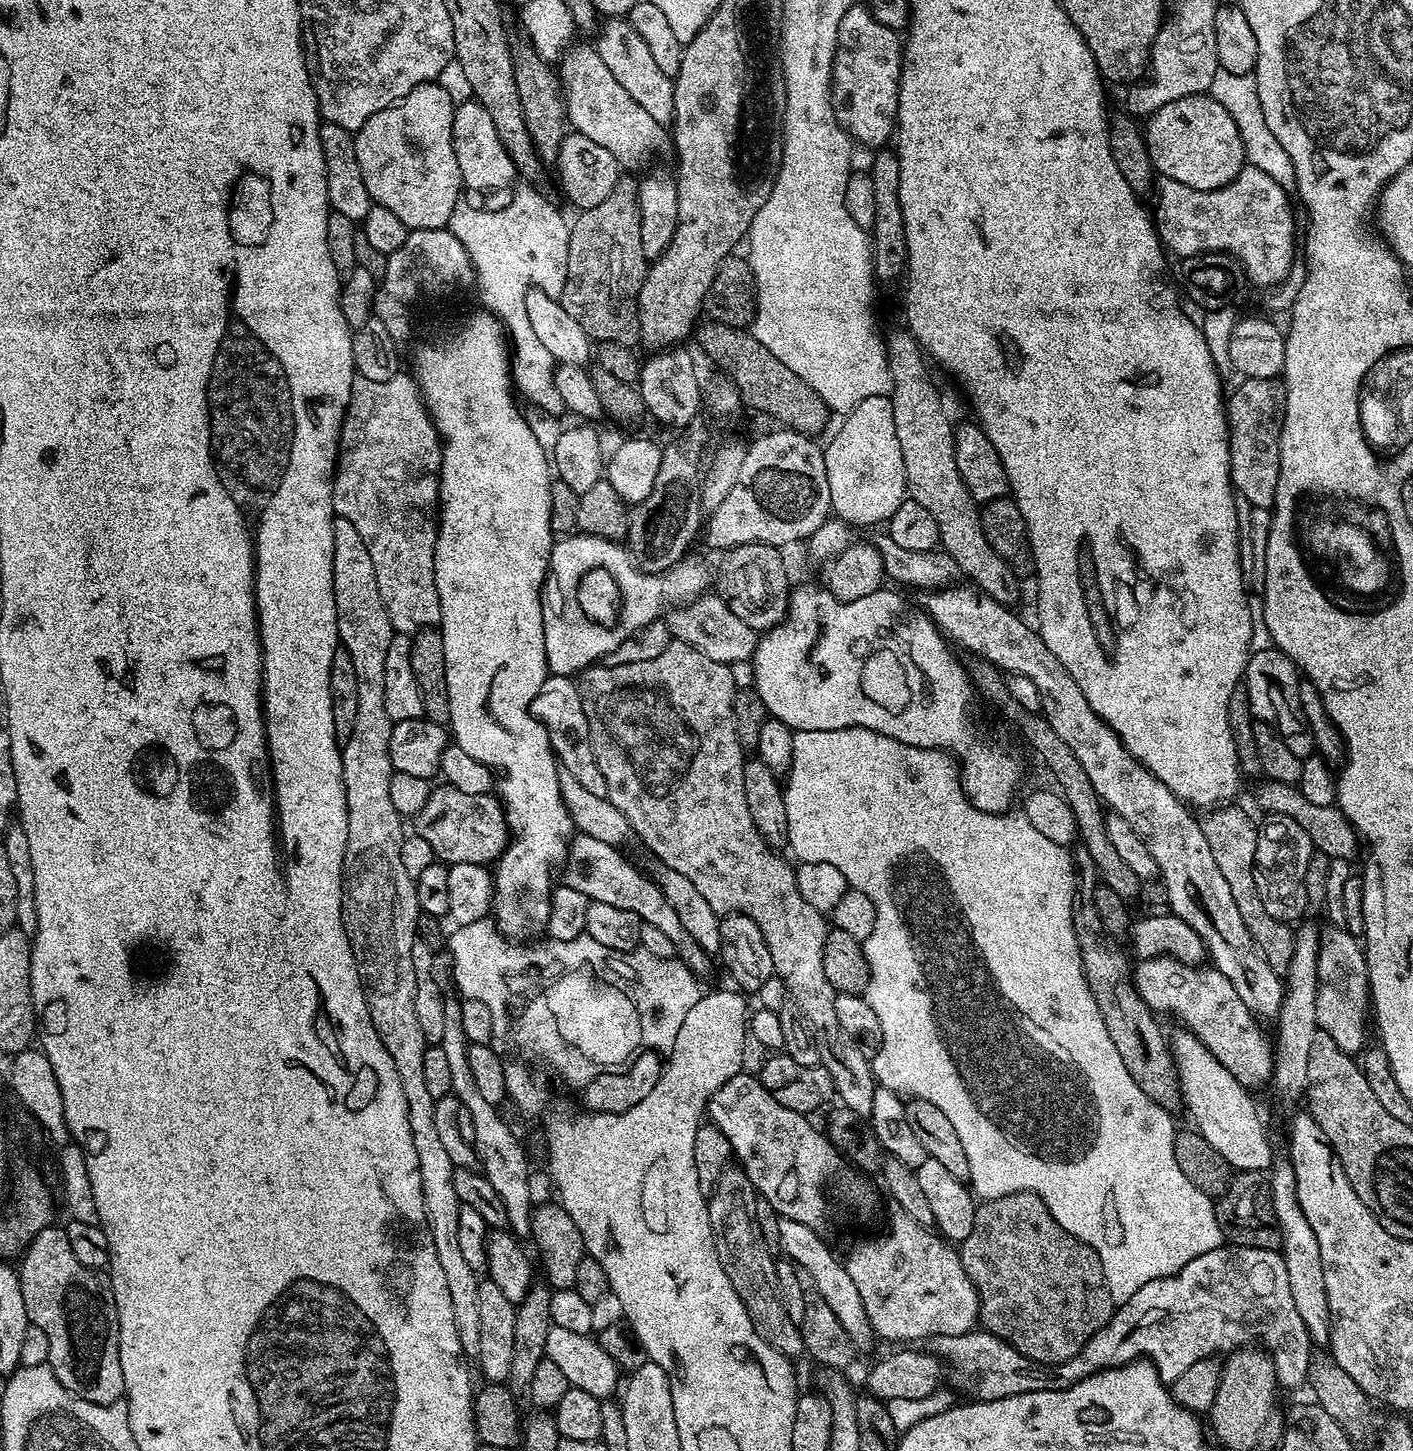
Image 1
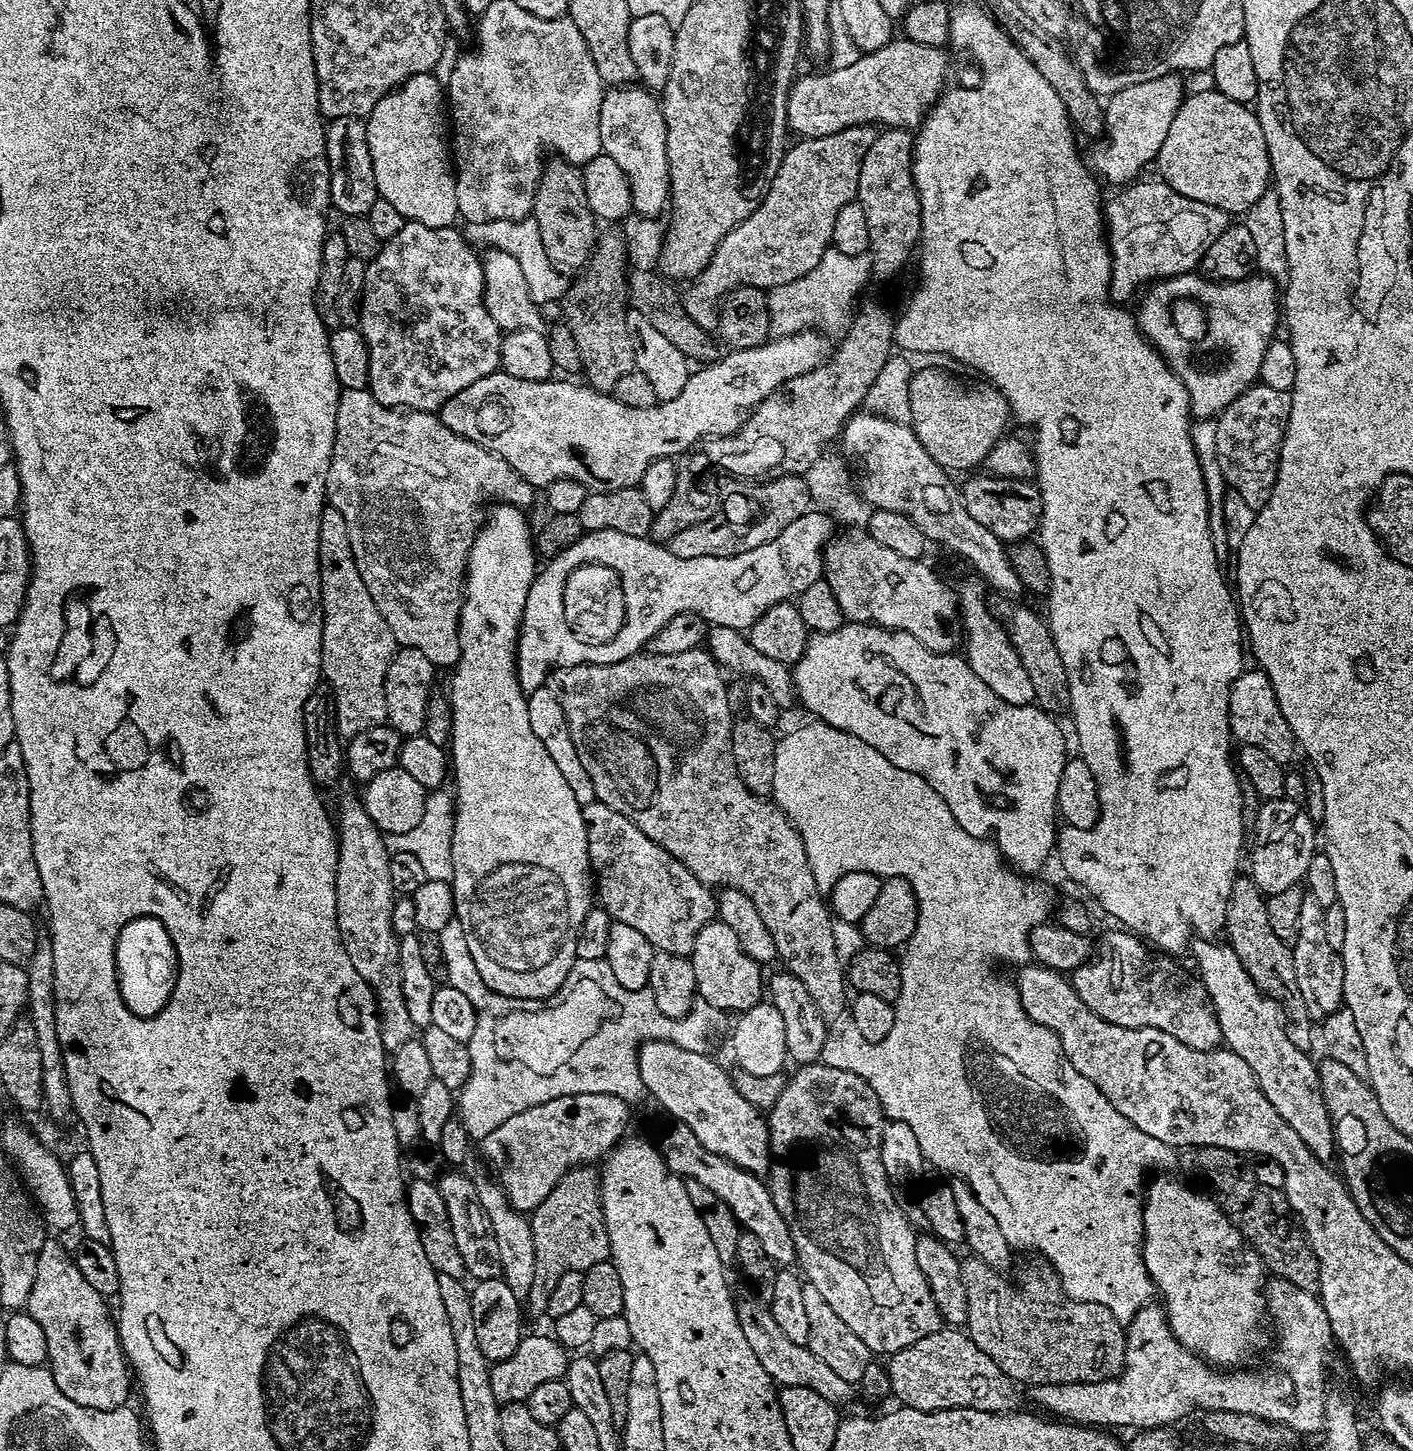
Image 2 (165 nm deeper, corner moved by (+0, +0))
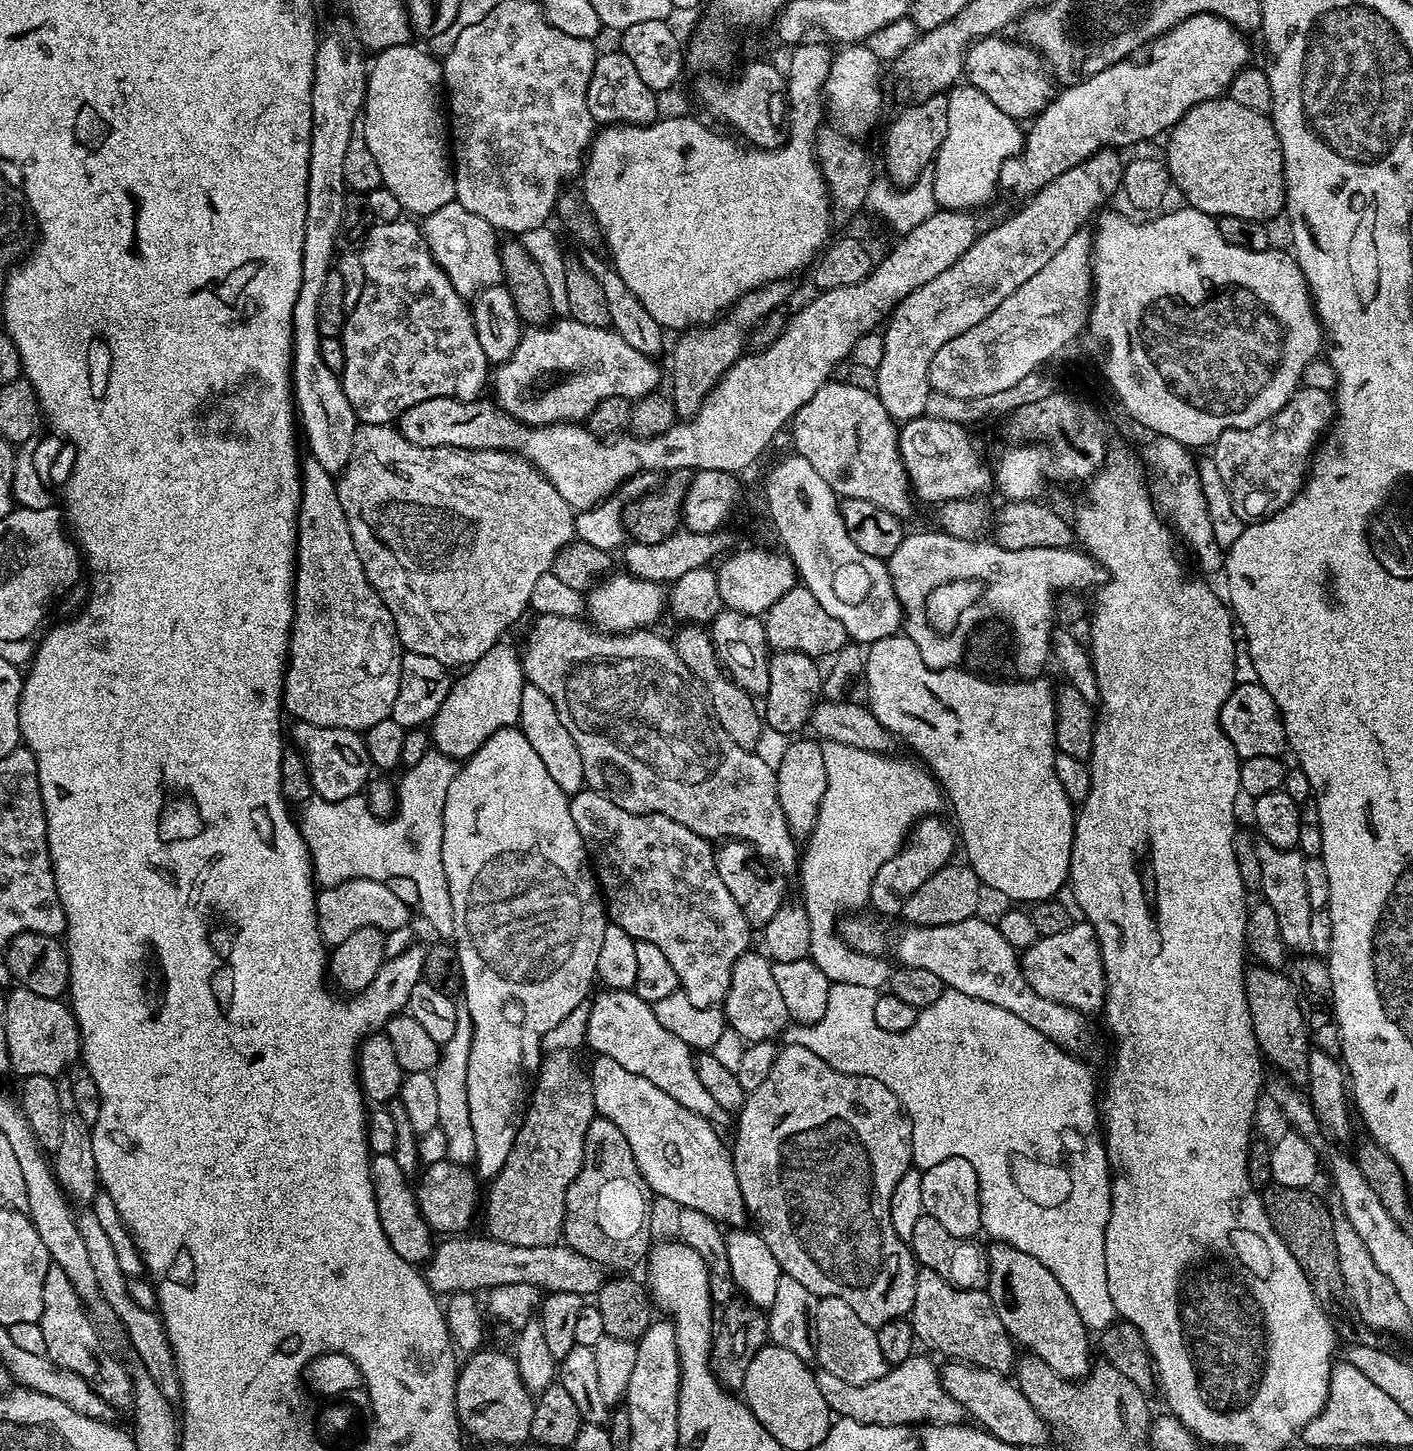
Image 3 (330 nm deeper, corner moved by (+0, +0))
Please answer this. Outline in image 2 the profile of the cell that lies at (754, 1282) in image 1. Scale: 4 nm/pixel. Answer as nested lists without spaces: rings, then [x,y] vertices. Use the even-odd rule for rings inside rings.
[[[741,1299],[736,1313],[742,1326],[742,1334],[746,1334],[746,1342],[750,1342],[750,1350],[754,1350],[758,1362],[762,1362],[762,1370],[766,1370],[766,1374],[770,1374],[777,1385],[785,1388],[806,1387],[837,1406],[843,1406],[851,1398],[852,1392],[854,1396],[853,1385],[848,1384],[846,1378],[838,1378],[838,1374],[834,1374],[834,1370],[830,1370],[830,1366],[826,1366],[822,1358],[814,1355],[807,1344],[790,1342],[790,1338],[782,1334],[778,1322],[774,1322],[771,1307],[764,1305],[763,1308],[756,1300]]]

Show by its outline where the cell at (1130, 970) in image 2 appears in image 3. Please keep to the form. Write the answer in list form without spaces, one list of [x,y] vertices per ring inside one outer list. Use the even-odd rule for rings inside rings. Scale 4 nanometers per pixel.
[[[1073,922],[1069,928],[1062,930],[1062,934],[1040,936],[1036,943],[1023,949],[1022,971],[1026,982],[1030,982],[1034,991],[1042,994],[1042,998],[1050,998],[1085,1014],[1099,1013],[1103,1009],[1104,993],[1108,991],[1104,981],[1104,963],[1100,957],[1100,944],[1096,941],[1096,930],[1087,922]]]

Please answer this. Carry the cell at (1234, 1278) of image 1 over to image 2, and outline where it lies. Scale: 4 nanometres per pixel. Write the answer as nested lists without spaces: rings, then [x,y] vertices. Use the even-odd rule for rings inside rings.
[[[1272,1278],[1266,1284],[1266,1312],[1269,1317],[1276,1319],[1276,1344],[1280,1347],[1280,1357],[1276,1360],[1276,1372],[1240,1372],[1244,1370],[1217,1370],[1213,1365],[1209,1364],[1203,1356],[1195,1353],[1192,1349],[1186,1347],[1174,1333],[1168,1324],[1168,1317],[1161,1305],[1156,1302],[1149,1302],[1136,1311],[1136,1315],[1132,1317],[1132,1321],[1126,1326],[1126,1335],[1124,1337],[1124,1366],[1120,1369],[1119,1374],[1112,1376],[1108,1380],[1095,1380],[1089,1384],[1034,1384],[1031,1385],[1032,1400],[1042,1408],[1046,1408],[1053,1417],[1059,1418],[1064,1422],[1073,1424],[1083,1424],[1085,1426],[1108,1426],[1104,1424],[1113,1424],[1116,1428],[1132,1428],[1131,1430],[1143,1430],[1146,1428],[1158,1428],[1161,1426],[1172,1426],[1179,1416],[1187,1414],[1191,1408],[1200,1408],[1199,1410],[1238,1410],[1242,1414],[1254,1414],[1260,1418],[1273,1420],[1279,1424],[1290,1426],[1297,1434],[1304,1432],[1319,1433],[1324,1427],[1324,1393],[1326,1391],[1326,1383],[1324,1379],[1328,1376],[1328,1347],[1333,1347],[1334,1337],[1332,1327],[1330,1326],[1330,1318],[1326,1318],[1326,1310],[1324,1304],[1313,1293],[1302,1290],[1298,1284],[1284,1280],[1281,1278]]]

